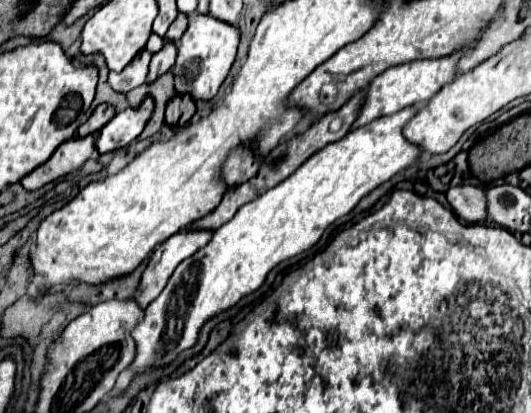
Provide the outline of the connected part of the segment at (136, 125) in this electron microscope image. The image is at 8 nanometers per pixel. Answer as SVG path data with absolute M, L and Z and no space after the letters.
M148 97L138 109L124 109L116 113L96 135L96 151L108 153L114 149L128 147L144 129L146 121L154 111L154 101Z

